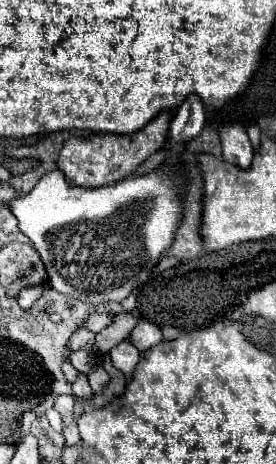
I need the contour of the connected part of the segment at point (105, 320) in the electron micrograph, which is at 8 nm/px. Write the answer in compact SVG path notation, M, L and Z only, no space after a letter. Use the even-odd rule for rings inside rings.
M92 314L88 320L86 320L86 328L92 330L92 332L100 332L104 330L106 326L112 324L112 318L108 314Z

